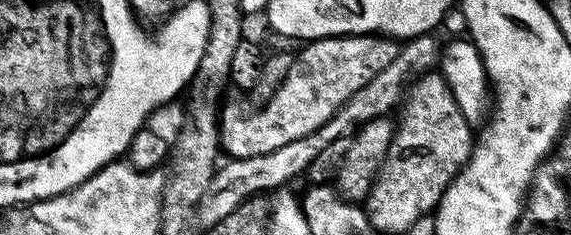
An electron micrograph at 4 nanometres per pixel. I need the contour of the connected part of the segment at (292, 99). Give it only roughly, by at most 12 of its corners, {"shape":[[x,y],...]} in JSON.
{"shape":[[378,35],[314,39],[248,116],[219,112],[233,160],[322,129],[394,60]]}

